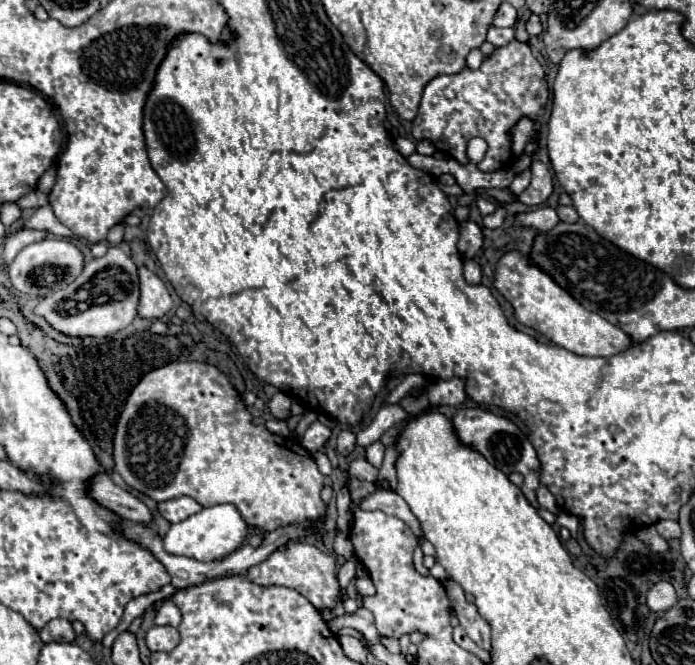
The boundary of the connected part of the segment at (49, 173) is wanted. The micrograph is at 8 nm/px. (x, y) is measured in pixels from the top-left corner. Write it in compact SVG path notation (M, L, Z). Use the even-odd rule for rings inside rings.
M49 167L49 169L43 173L43 177L39 179L37 189L43 191L43 193L49 193L53 185L55 185L55 167Z

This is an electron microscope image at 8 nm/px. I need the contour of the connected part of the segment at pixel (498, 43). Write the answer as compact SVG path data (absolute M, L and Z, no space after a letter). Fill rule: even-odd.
M491 27L487 32L487 41L495 47L503 47L503 45L507 45L513 37L515 37L515 29L513 29L513 27L507 27L507 29Z

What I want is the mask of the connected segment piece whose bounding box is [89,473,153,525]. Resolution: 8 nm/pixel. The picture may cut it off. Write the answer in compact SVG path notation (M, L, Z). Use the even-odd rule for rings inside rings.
M105 473L93 477L89 493L99 505L111 509L113 513L117 513L119 517L123 517L127 521L147 525L153 519L153 513L149 511L149 507L143 501L139 501L135 495L131 495L129 491L115 485L113 479Z

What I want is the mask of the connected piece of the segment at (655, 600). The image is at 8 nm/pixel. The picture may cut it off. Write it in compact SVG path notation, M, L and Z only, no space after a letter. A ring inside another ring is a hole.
M659 581L655 587L649 589L647 593L647 607L655 613L661 613L661 611L667 611L671 609L671 605L675 605L677 601L677 595L675 595L675 589L671 583L667 581Z

